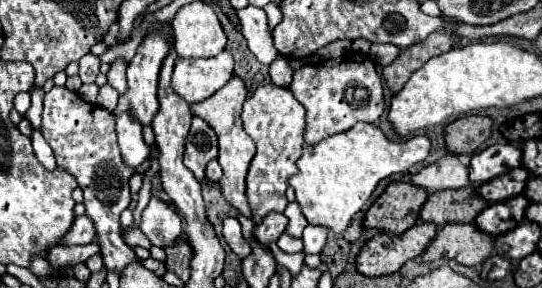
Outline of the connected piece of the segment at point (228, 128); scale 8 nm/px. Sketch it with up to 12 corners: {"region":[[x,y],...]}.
{"region":[[245,81],[223,89],[191,105],[219,137],[221,191],[253,219],[245,177],[255,155],[241,107]]}

